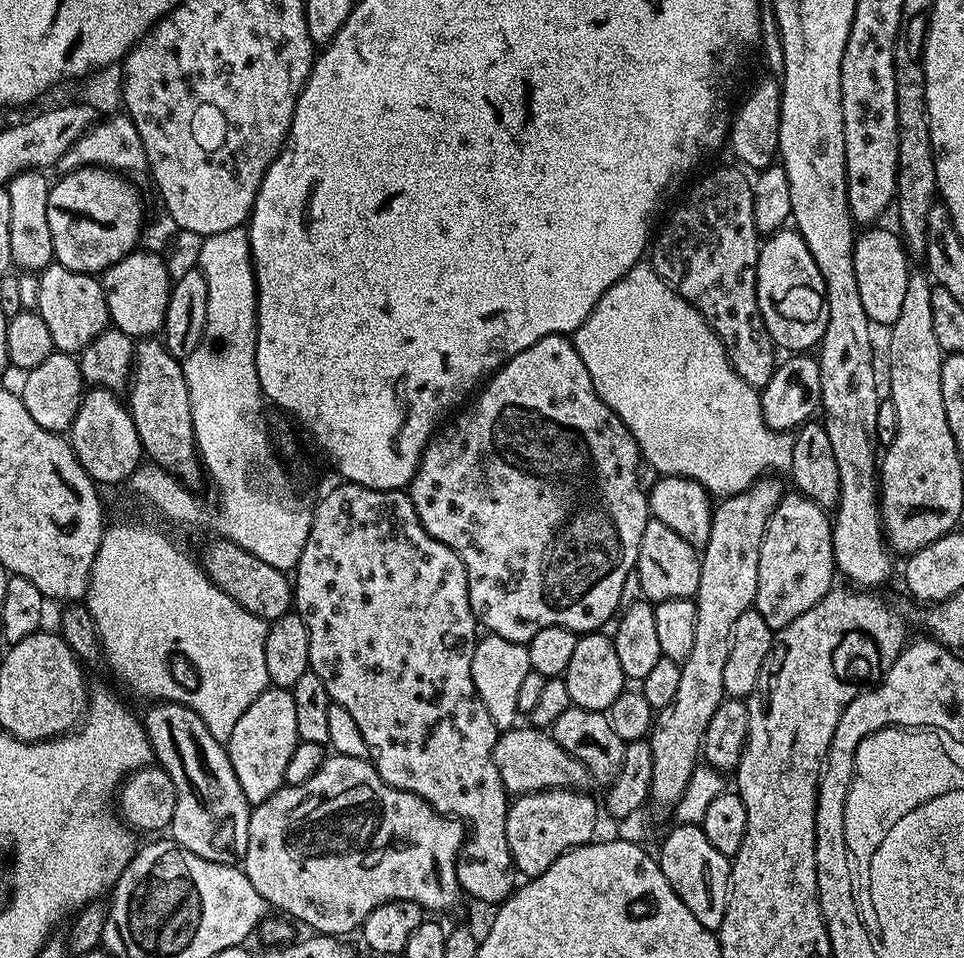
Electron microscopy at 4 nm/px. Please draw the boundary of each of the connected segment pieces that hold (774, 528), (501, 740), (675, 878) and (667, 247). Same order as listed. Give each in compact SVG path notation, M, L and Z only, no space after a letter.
M795 490L785 491L774 514L766 522L762 546L758 554L758 590L756 612L766 618L766 626L779 630L790 626L794 618L802 618L810 606L833 591L832 579L838 569L834 558L832 525L829 513L810 498Z
M517 726L501 731L496 737L492 753L504 783L504 791L513 797L531 792L547 792L550 788L584 790L589 787L587 784L590 784L590 777L586 766L582 766L574 754L566 754L566 750L562 750L562 746L558 746L556 739L547 731L531 726Z
M677 823L676 828L668 832L668 837L660 844L658 859L662 874L666 874L666 882L686 902L686 910L702 922L702 926L718 930L722 926L722 918L728 909L730 895L730 860L718 854L714 846L710 846L710 838L701 830L699 824Z
M739 167L736 168L716 168L689 190L688 197L673 210L672 217L665 222L660 237L657 240L655 237L650 248L650 267L663 280L667 280L678 295L686 298L686 302L699 310L702 318L706 318L710 330L714 330L714 334L722 342L728 361L732 363L736 373L749 386L759 390L766 386L766 382L770 382L778 356L775 356L777 353L766 330L766 322L762 322L756 297L756 267L762 236L754 226L752 180L744 177L745 173Z

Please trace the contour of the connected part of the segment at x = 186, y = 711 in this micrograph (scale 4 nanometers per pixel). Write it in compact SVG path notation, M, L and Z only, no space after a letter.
M156 702L151 707L142 716L144 732L152 743L155 763L170 774L176 791L171 839L210 862L235 865L243 861L252 808L242 794L242 786L238 786L238 778L234 778L227 747L214 739L206 730L206 722L192 708L167 702Z

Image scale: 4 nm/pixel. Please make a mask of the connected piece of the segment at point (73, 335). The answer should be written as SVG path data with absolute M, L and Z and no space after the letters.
M55 262L39 273L39 278L36 311L50 330L53 349L79 354L98 334L102 334L109 327L103 283L95 275L75 272Z

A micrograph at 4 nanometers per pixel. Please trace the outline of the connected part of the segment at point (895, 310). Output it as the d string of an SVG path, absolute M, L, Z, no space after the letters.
M872 226L861 231L854 246L854 278L858 278L858 294L873 325L891 326L902 310L906 282L910 275L910 257L904 250L903 239L888 228Z

